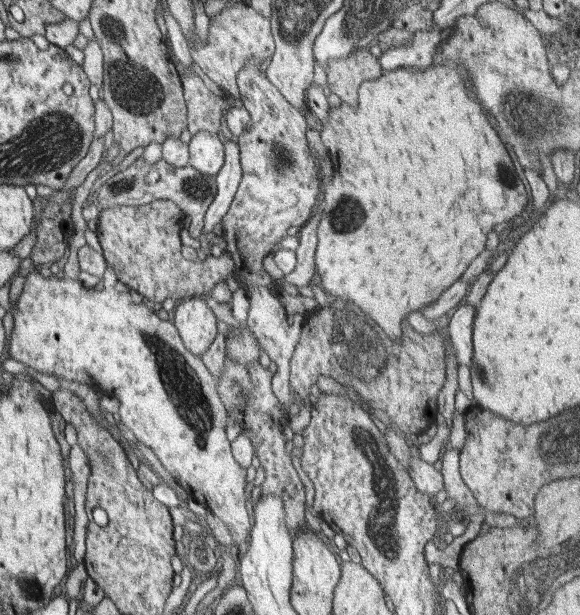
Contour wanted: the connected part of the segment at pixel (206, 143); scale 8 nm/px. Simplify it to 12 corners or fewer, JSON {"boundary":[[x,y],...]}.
{"boundary":[[197,131],[189,164],[216,175],[225,160],[220,134]]}

